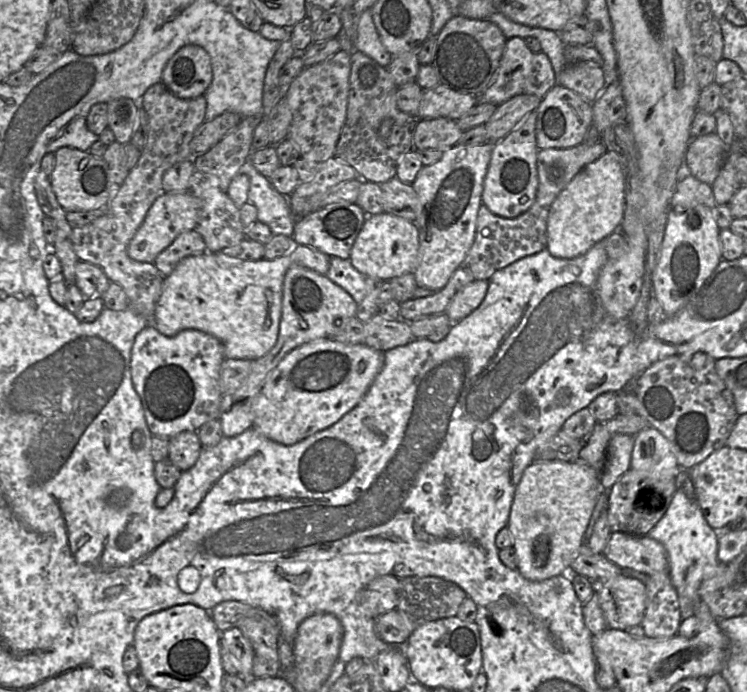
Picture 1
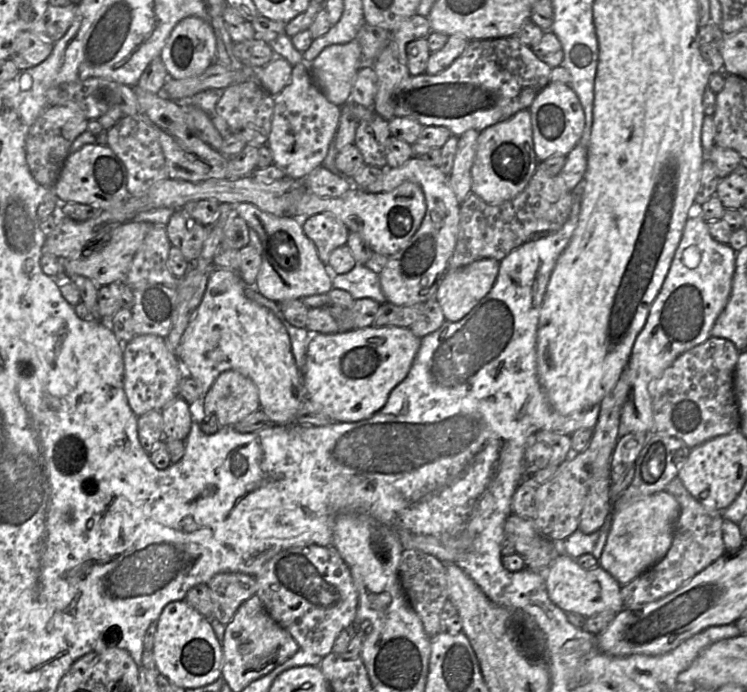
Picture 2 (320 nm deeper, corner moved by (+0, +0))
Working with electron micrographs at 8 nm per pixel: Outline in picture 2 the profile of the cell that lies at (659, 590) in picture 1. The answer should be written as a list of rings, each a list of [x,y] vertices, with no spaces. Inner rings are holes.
[[[678,477],[670,481],[665,491],[671,494],[680,506],[680,513],[674,526],[672,544],[660,561],[628,584],[621,586],[620,592],[624,608],[638,609],[644,604],[667,596],[726,552],[722,539],[724,518],[721,512],[708,510],[701,505],[688,492]]]

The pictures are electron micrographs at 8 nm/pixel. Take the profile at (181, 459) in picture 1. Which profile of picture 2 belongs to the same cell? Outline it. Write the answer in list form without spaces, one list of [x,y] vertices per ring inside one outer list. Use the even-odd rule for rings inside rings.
[[[180,397],[174,398],[162,410],[163,440],[184,441],[189,435],[193,423],[190,405]]]

